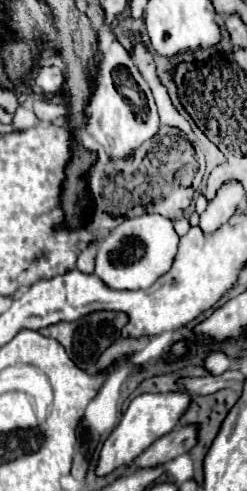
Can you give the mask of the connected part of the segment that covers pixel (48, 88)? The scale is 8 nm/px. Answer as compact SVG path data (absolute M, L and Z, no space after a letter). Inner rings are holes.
M62 66L40 67L36 74L34 83L37 89L45 94L54 94L61 88L64 82Z

